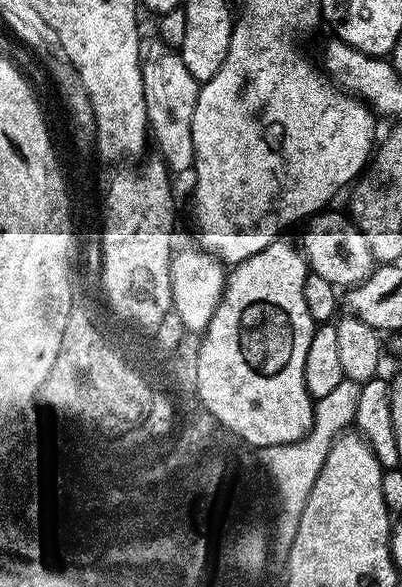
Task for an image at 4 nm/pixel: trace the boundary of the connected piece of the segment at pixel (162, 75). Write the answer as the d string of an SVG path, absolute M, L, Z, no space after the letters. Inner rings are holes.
M153 39L150 45L148 42L143 53L141 74L152 144L153 141L157 144L156 152L169 168L170 174L188 174L193 168L195 155L191 119L195 115L195 103L199 99L201 85L191 75L191 71L183 67L180 52L172 45L164 45L160 39Z

